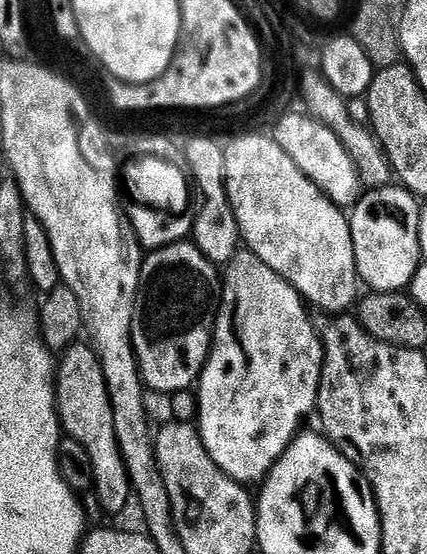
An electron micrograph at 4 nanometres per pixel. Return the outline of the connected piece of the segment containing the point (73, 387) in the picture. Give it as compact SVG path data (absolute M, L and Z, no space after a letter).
M70 348L65 351L64 357L66 359L63 362L61 359L56 376L60 423L63 431L69 437L71 435L76 438L88 450L88 456L94 470L94 488L101 506L110 514L118 514L125 510L130 500L130 494L132 494L132 487L127 466L119 446L119 439L117 438L112 400L95 351L90 348L87 348L87 350L78 349Z

